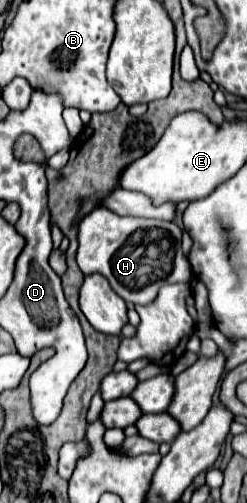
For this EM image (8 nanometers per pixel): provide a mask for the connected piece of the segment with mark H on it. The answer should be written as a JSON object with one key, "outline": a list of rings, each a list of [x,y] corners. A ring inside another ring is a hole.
{"outline":[[[100,207],[80,221],[78,237],[76,263],[82,273],[104,275],[126,303],[148,305],[156,299],[162,285],[192,279],[192,267],[182,255],[182,229],[176,223],[132,215],[120,217]]]}

